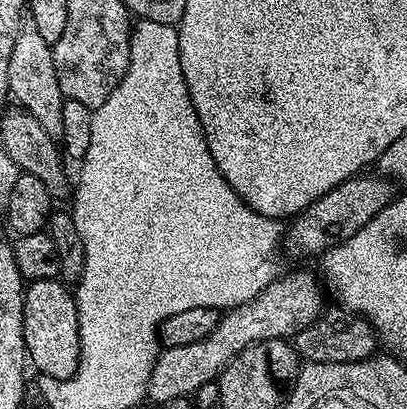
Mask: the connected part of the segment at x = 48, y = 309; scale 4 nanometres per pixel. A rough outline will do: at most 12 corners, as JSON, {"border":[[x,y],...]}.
{"border":[[41,279],[23,295],[23,348],[42,376],[74,377],[74,292]]}

